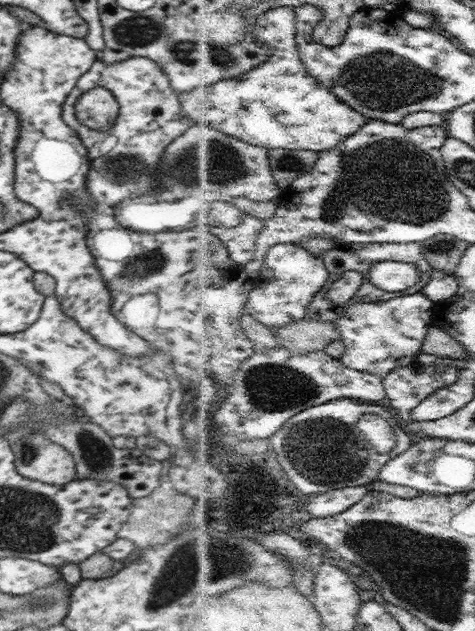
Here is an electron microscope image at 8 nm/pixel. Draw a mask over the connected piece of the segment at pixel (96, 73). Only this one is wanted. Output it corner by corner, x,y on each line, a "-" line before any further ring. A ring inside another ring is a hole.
131,57
117,63
95,60
69,93
63,105
62,119
76,132
89,152
91,173
86,175
86,190
92,203
104,210
110,210
128,197
155,191
159,180
155,179
154,173
160,167
163,152
176,137
193,125
185,116
179,95
171,88
165,71
145,57
-
95,87
111,91
119,105
119,114
111,130
101,132
87,128
75,116
75,103
79,97

